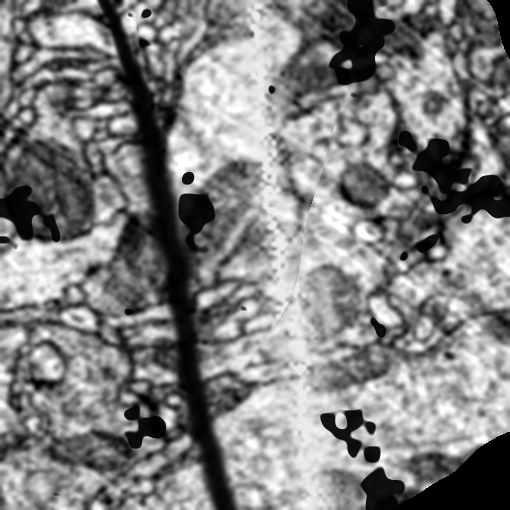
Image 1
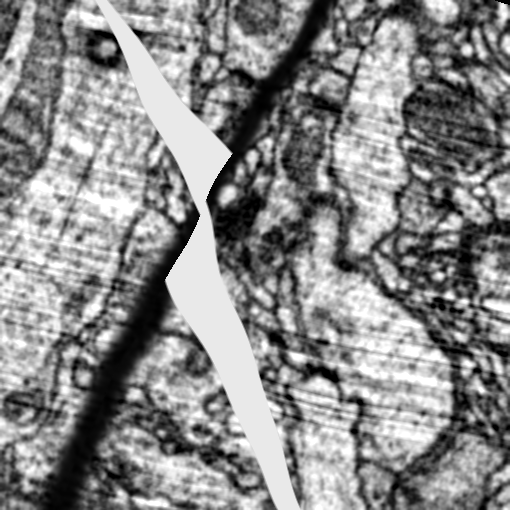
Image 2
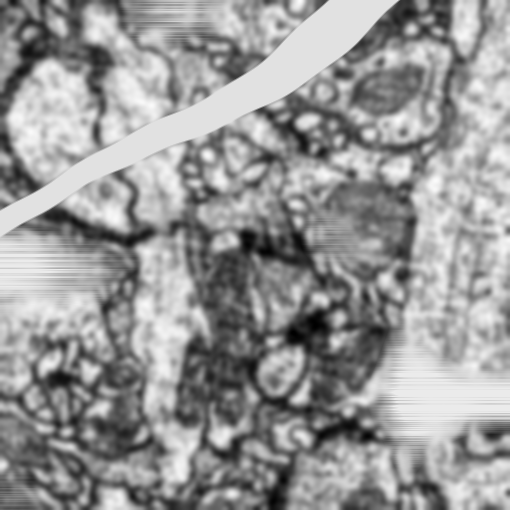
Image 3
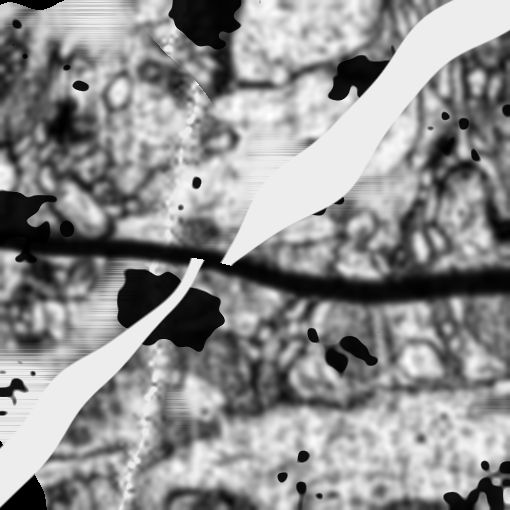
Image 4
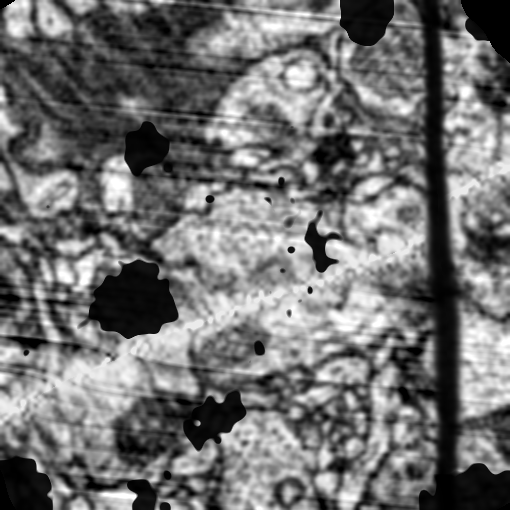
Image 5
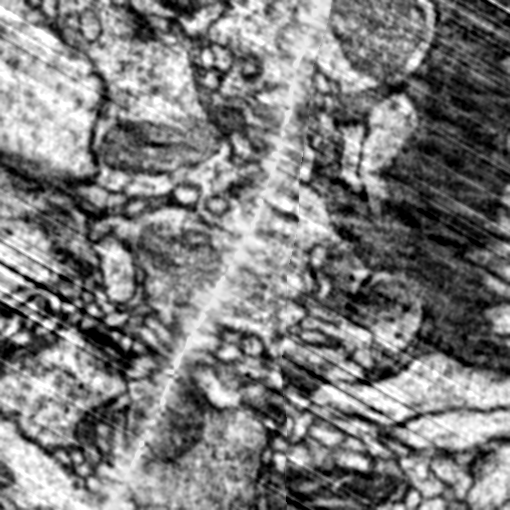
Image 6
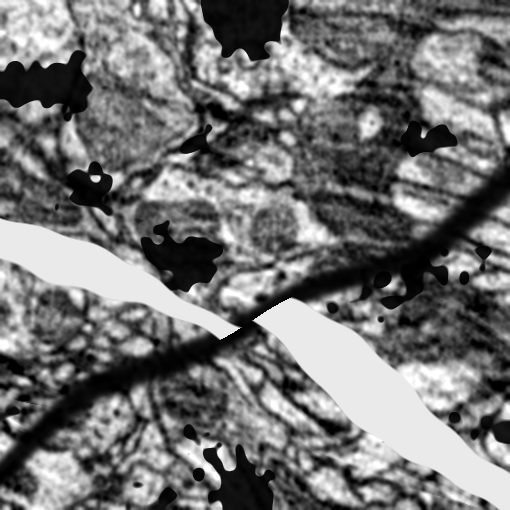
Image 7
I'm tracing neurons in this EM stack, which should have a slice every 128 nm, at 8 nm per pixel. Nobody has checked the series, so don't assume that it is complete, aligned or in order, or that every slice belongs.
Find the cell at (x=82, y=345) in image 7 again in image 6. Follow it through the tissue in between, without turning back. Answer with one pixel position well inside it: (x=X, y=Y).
(x=70, y=289)

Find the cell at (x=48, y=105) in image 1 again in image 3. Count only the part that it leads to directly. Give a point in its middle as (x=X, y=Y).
(x=110, y=427)

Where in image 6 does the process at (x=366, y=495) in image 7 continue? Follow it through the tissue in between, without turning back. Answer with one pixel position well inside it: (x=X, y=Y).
(x=323, y=430)

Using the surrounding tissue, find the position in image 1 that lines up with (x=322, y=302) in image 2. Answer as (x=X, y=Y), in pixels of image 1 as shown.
(x=233, y=187)

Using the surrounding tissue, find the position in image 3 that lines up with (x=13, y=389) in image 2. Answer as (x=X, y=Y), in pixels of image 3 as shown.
(x=471, y=97)

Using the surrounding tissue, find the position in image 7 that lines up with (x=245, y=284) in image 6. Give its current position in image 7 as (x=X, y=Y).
(x=249, y=284)

